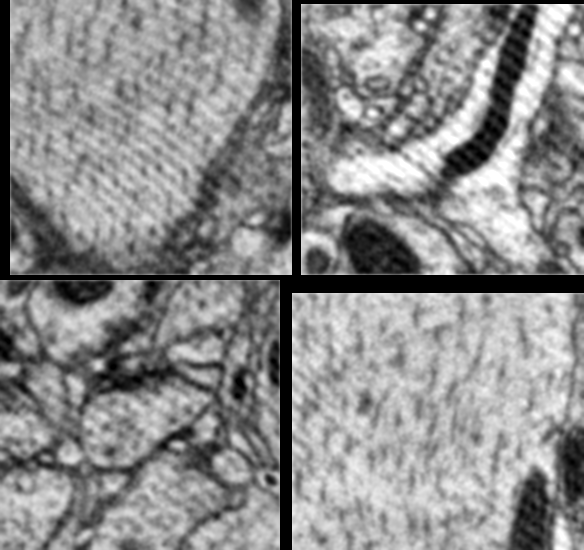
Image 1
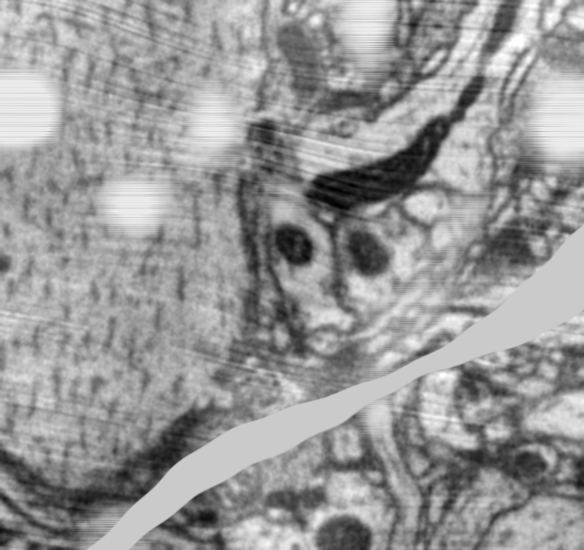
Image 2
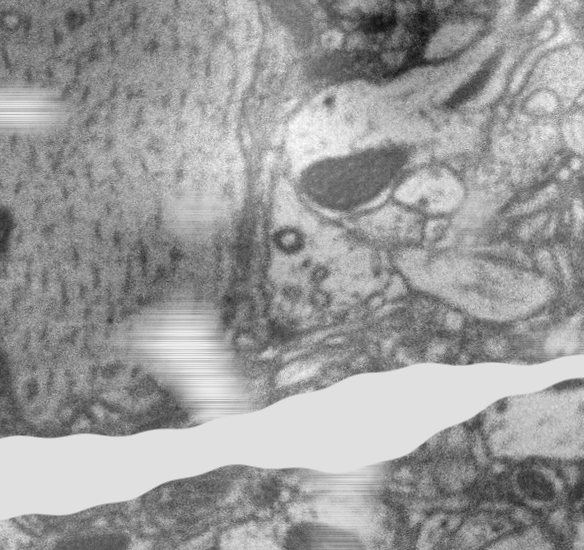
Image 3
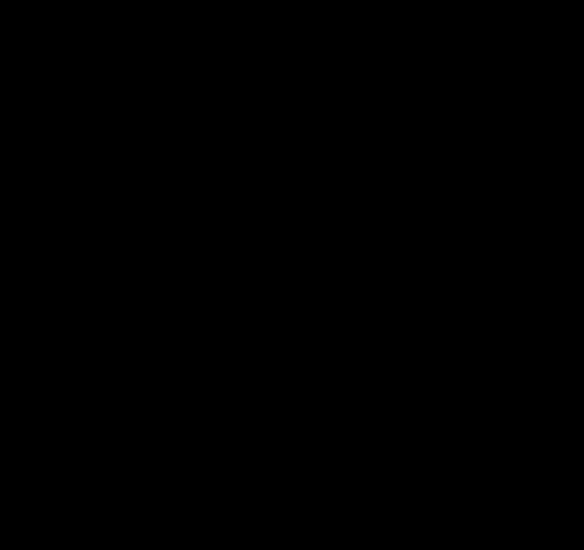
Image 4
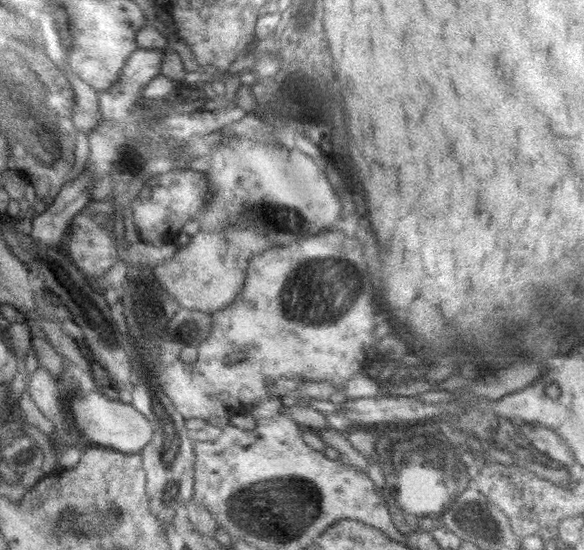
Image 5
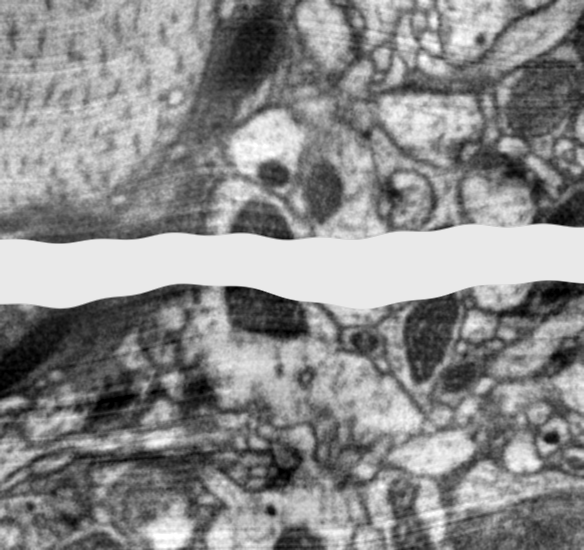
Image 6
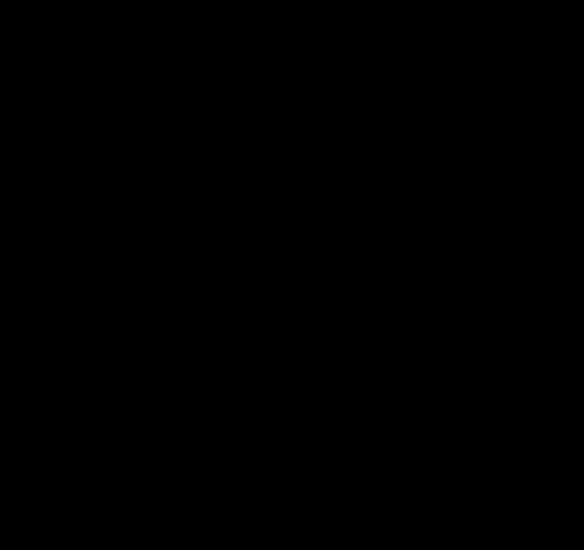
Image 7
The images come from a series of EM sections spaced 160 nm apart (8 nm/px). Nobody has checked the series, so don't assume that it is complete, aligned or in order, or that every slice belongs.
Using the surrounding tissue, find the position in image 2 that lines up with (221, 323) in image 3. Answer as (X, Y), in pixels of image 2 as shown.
(217, 332)

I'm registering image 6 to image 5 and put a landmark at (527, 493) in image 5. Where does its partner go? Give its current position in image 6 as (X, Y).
(38, 522)

